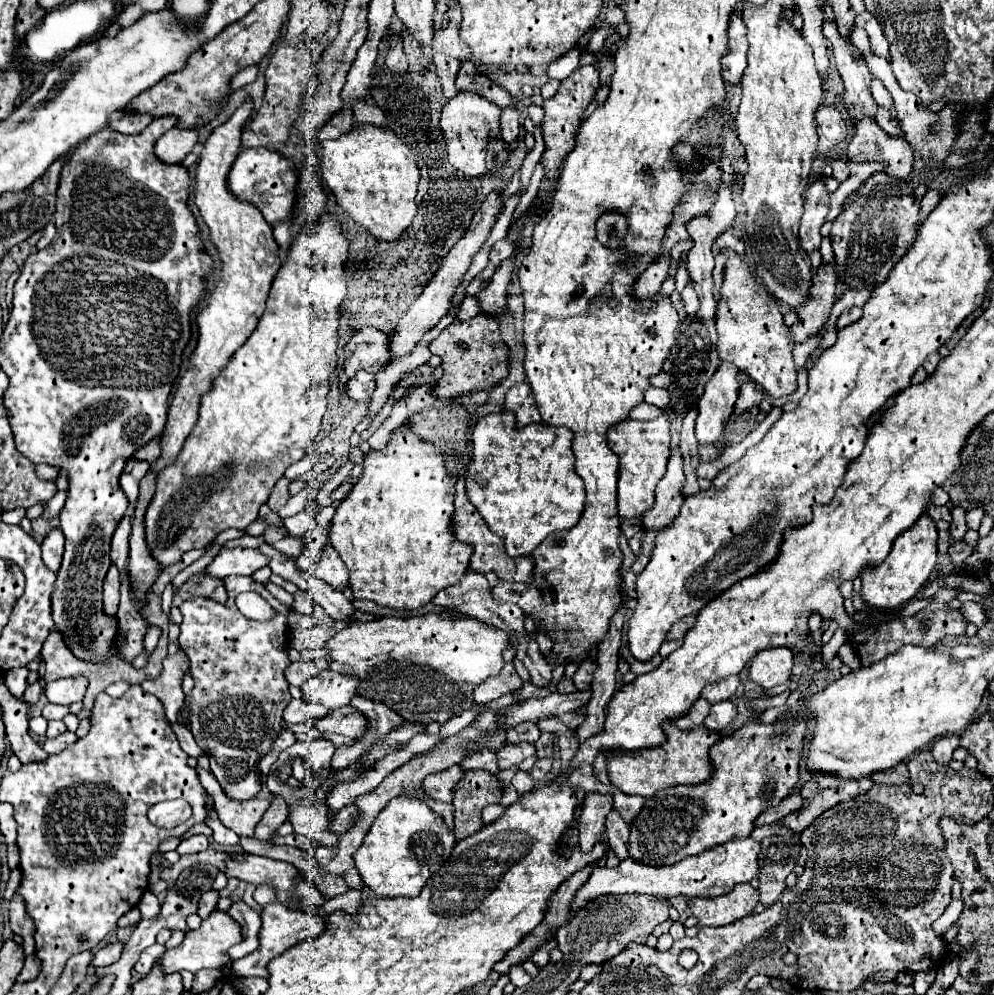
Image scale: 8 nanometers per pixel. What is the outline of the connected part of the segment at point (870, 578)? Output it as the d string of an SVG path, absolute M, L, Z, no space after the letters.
M923 514L915 526L905 530L891 548L891 554L875 566L875 570L863 570L861 580L863 580L863 590L861 590L861 600L869 604L871 608L897 608L905 602L909 602L929 580L937 566L937 530L935 522Z

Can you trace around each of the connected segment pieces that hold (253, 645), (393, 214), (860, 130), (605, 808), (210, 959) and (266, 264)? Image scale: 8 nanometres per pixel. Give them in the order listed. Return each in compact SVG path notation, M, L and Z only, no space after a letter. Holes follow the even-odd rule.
M231 576L225 578L223 584L229 596L225 604L205 596L193 596L179 606L183 614L179 646L189 656L191 676L195 680L191 696L185 698L185 702L191 704L191 732L201 734L211 756L215 756L219 772L213 774L225 794L243 802L261 790L257 766L279 736L283 722L281 714L291 700L289 682L283 676L289 666L285 652L291 608L283 606L251 576ZM249 590L259 592L277 610L275 620L255 622L243 618L235 606L235 598L239 592Z
M355 124L349 132L335 140L321 142L321 174L327 188L335 194L337 204L361 226L365 226L373 236L381 240L395 240L411 224L415 216L415 194L421 180L421 170L417 156L409 146L389 128L373 124Z
M863 118L855 126L855 136L847 150L857 156L857 162L879 162L885 164L885 174L905 182L911 180L915 162L911 144L903 138L883 134L871 118Z
M591 792L585 796L585 804L581 808L581 818L579 818L579 846L581 850L591 850L591 846L595 844L595 840L603 838L603 842L607 842L605 838L605 818L607 814L611 812L613 808L613 798L609 794L597 794L597 792Z
M215 910L215 912L209 914L209 918L203 920L201 928L187 930L185 940L179 946L169 948L159 964L161 964L161 970L169 972L169 974L171 972L181 972L181 970L189 970L189 972L195 974L195 972L203 970L203 968L221 968L223 964L229 962L229 952L227 950L231 946L239 944L239 942L243 942L241 926L237 922L233 922L227 912ZM217 964L221 964L221 966L217 966Z
M245 98L245 102L233 112L233 116L225 124L213 128L211 136L205 140L205 144L201 148L201 154L199 154L195 204L197 204L205 224L211 230L213 242L215 242L215 246L219 250L219 256L223 260L223 268L221 268L215 290L209 294L205 306L197 314L199 342L197 342L195 352L191 354L187 374L179 380L175 398L169 406L167 426L165 426L165 432L161 436L161 456L151 464L149 472L141 480L139 498L137 498L133 516L131 516L133 532L131 532L131 538L129 538L129 546L131 546L129 576L131 576L135 600L139 600L139 602L143 602L143 594L151 588L153 580L161 572L159 564L151 558L151 554L145 546L145 530L143 530L143 514L145 514L145 510L147 510L147 506L149 506L153 494L155 494L155 478L163 468L167 468L167 464L171 466L171 462L181 452L181 446L183 446L185 438L189 436L189 432L197 424L203 394L207 394L213 388L215 378L223 372L223 368L227 366L231 356L237 352L237 348L243 346L245 340L255 330L255 326L259 322L259 316L265 310L265 300L267 300L267 294L269 294L269 286L271 286L275 274L281 268L281 250L279 250L279 246L275 246L273 228L267 226L267 222L265 222L263 214L257 210L257 206L251 204L251 202L239 200L229 190L229 182L227 182L231 164L235 162L235 158L241 152L243 124L251 116L251 112L253 112L253 100Z

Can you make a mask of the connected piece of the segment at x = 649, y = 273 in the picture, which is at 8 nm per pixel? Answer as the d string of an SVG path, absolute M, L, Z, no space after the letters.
M666 252L665 256L661 258L661 262L649 266L649 268L637 278L637 282L633 284L633 294L635 294L635 298L645 300L645 298L655 296L657 290L661 288L661 284L665 282L665 278L668 277L670 265L671 255L670 252Z

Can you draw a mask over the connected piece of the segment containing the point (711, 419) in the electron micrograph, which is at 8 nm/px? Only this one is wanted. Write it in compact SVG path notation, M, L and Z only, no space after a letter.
M721 362L719 370L707 382L703 398L699 400L697 414L697 442L699 444L715 444L723 438L723 428L731 418L739 386L747 376L737 370L731 362Z

